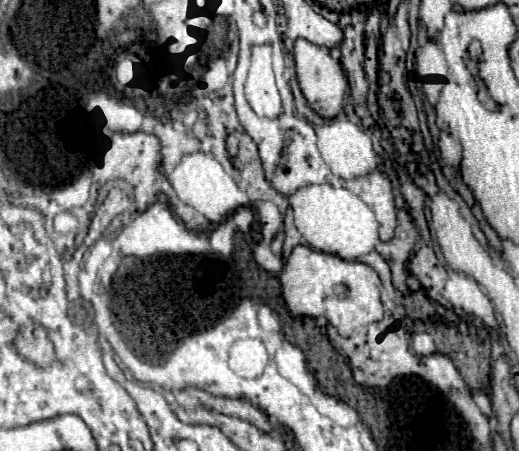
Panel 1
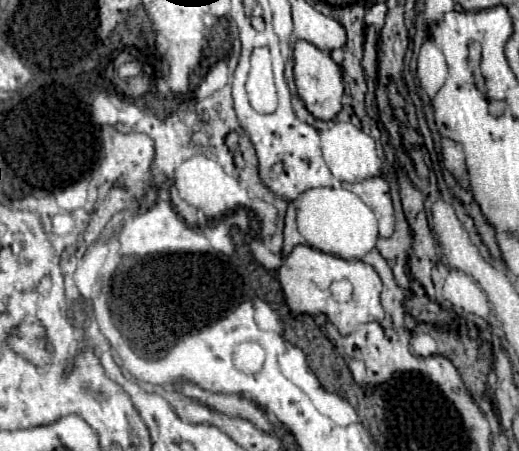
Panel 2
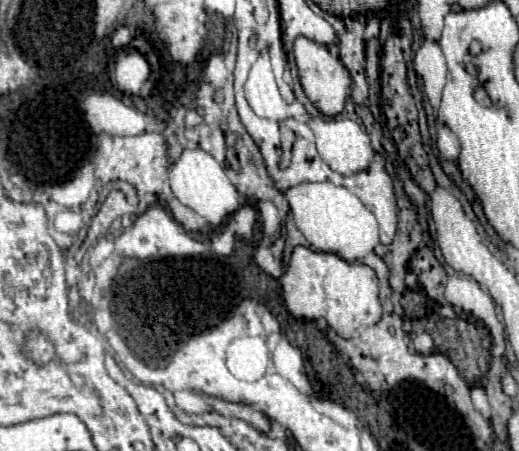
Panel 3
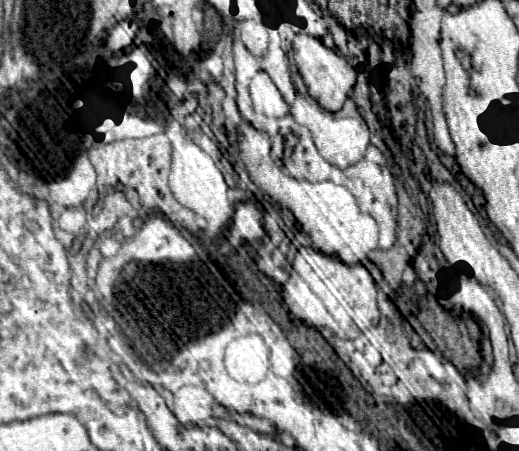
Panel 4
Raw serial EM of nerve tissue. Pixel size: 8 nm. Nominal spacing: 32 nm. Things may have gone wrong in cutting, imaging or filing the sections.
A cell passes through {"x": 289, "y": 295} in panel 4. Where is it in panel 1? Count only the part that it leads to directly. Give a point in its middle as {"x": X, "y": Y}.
{"x": 308, "y": 277}

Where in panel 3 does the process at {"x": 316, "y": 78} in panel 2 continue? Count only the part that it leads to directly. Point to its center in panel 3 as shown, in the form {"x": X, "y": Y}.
{"x": 326, "y": 82}

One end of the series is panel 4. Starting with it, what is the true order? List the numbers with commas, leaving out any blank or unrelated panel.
4, 3, 1, 2

